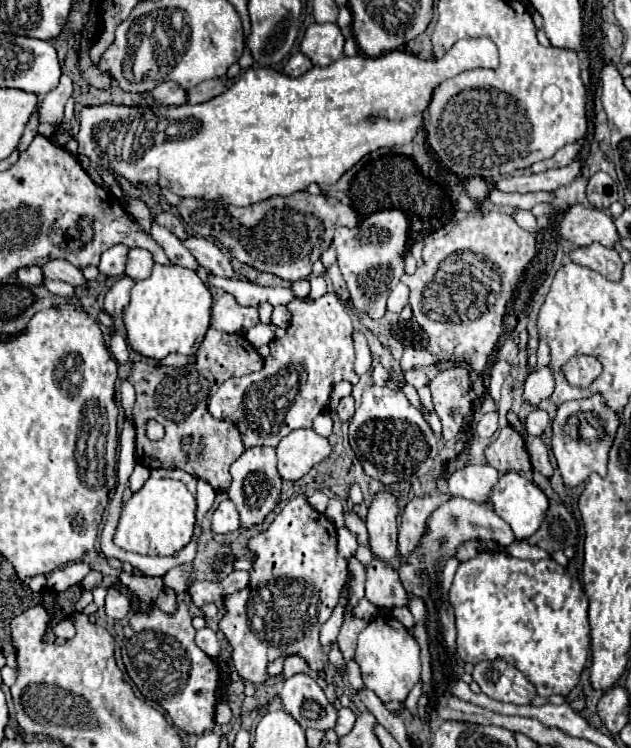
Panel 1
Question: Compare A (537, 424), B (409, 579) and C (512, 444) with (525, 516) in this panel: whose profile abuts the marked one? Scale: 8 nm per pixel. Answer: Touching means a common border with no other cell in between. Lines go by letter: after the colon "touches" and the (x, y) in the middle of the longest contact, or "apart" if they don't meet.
A: apart
B: touches (502, 519)
C: touches (512, 471)

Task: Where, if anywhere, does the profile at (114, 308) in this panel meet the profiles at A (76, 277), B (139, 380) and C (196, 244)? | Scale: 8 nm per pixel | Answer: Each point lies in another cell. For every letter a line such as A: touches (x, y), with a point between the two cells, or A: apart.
A: apart
B: apart
C: apart

